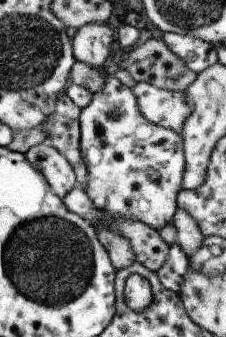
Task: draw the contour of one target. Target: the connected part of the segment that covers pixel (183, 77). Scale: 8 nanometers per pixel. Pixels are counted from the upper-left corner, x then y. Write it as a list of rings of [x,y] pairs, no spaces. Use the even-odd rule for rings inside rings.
[[[155,38],[147,39],[145,43],[137,45],[125,55],[122,67],[134,77],[136,82],[147,82],[156,88],[174,92],[184,92],[197,77],[197,74],[191,71],[162,39]]]

